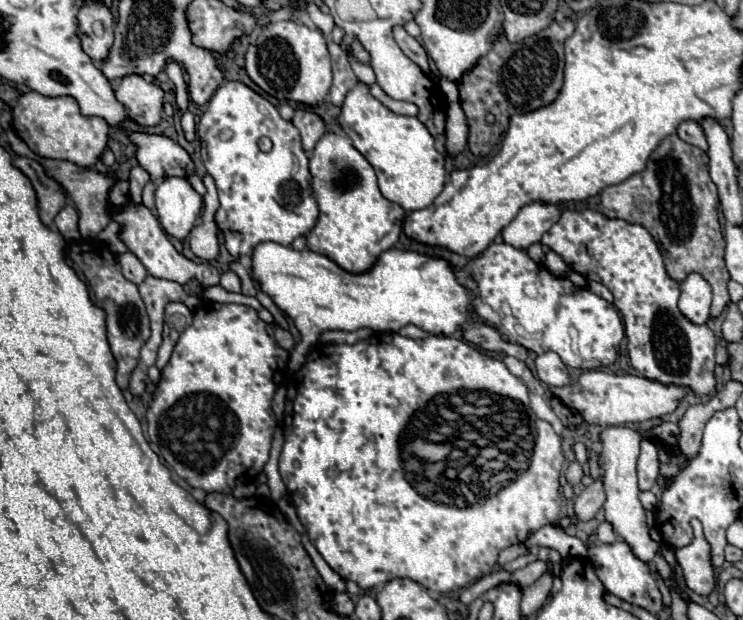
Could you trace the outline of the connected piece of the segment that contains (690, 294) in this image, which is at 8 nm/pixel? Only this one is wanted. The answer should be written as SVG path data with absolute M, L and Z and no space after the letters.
M690 274L680 284L680 312L692 320L692 324L706 324L710 318L710 302L712 302L712 288L700 274Z

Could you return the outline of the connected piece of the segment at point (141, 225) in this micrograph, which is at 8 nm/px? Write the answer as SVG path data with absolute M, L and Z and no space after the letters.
M132 202L128 206L124 206L120 212L112 214L114 220L118 220L124 230L120 234L120 238L124 240L124 244L128 246L128 250L146 266L146 270L154 276L154 278L162 278L162 280L174 280L182 286L186 286L190 280L196 280L200 284L202 290L210 288L210 286L218 286L220 284L220 272L212 266L212 264L198 264L192 262L190 258L186 258L184 254L180 254L170 240L166 238L164 230L158 224L158 218L146 208L146 206L134 206Z

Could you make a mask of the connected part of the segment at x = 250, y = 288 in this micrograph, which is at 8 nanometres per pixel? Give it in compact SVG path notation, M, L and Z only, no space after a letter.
M232 262L230 268L232 268L232 270L240 276L240 280L242 280L242 294L246 294L246 296L256 296L256 294L258 294L258 288L256 288L256 284L252 282L248 270L246 270L240 262Z

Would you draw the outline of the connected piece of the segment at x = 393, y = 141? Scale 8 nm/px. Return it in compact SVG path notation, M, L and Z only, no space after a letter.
M358 84L346 94L340 124L350 136L354 148L372 164L378 176L380 192L404 210L422 210L442 192L446 182L444 156L436 152L434 138L418 118L400 116L382 106L368 94L366 84Z

